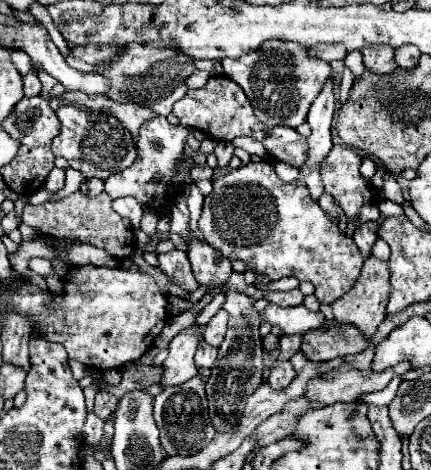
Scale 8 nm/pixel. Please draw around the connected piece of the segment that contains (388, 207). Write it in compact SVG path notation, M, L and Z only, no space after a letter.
M384 200L377 205L380 214L385 217L391 216L400 216L404 214L403 208L401 205L393 203L389 200Z

